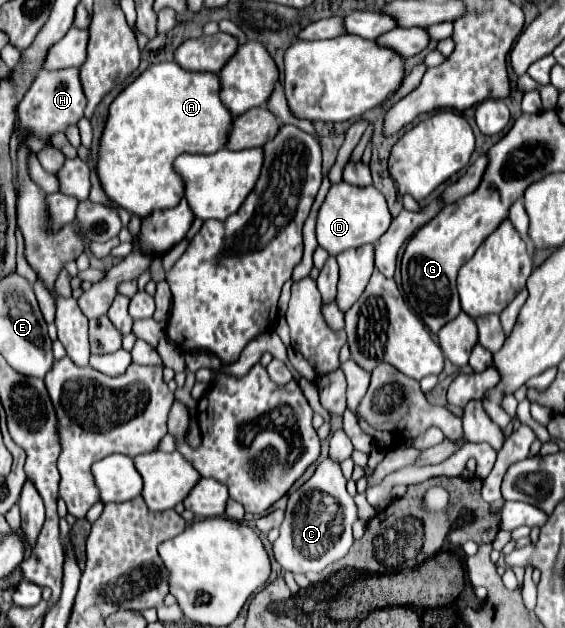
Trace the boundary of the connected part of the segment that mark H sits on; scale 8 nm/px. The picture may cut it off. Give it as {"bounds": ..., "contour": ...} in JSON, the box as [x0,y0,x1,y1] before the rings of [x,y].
{"bounds":[17,68,87,138],"contour":[[[65,68],[65,70],[57,70],[57,72],[41,70],[17,106],[19,118],[21,118],[21,128],[25,128],[25,126],[31,128],[33,136],[39,136],[39,138],[51,136],[57,130],[63,132],[67,124],[77,124],[79,118],[83,118],[85,104],[87,104],[87,100],[85,100],[81,82],[79,82],[77,68]]]}

